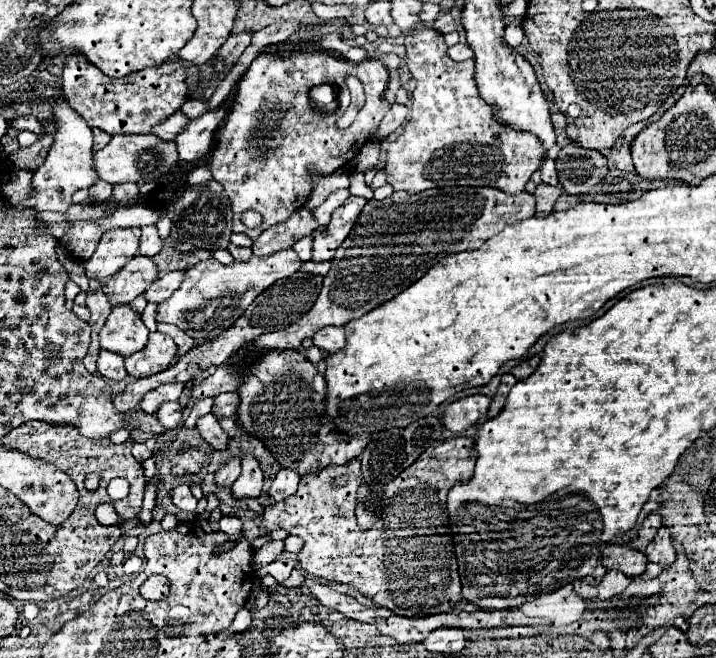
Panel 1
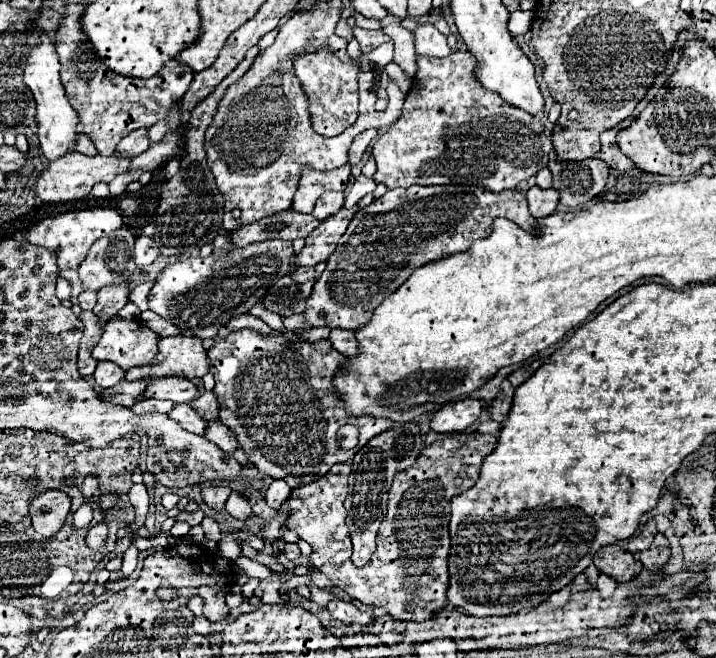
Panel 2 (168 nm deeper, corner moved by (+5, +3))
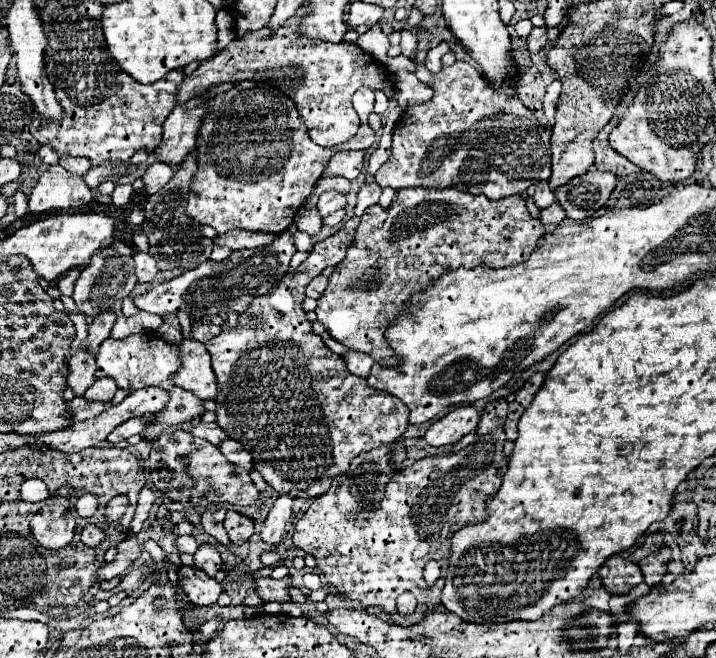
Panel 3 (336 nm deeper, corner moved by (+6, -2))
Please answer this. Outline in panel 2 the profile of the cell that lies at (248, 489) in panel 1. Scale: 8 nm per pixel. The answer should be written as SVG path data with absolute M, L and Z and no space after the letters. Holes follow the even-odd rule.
M233 492L233 494L229 496L225 510L227 510L227 514L231 514L231 516L237 518L237 520L247 520L247 518L253 516L253 510L251 510L251 504L247 502L247 498L243 498L243 496L237 494L237 492Z

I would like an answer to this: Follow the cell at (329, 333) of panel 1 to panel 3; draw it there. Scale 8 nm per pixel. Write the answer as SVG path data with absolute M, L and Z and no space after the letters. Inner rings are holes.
M350 349L342 357L344 357L350 373L354 373L358 377L368 377L368 373L372 369L372 363L374 363L372 357L366 357L366 353L358 353L356 349Z

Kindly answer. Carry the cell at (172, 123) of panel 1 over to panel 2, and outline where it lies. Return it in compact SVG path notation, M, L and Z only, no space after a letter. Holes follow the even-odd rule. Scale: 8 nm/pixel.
M139 128L137 132L131 132L129 136L125 136L119 144L117 144L117 148L115 148L115 152L119 154L119 156L127 156L127 158L135 158L135 156L139 156L141 152L145 152L149 148L149 138L147 138L147 130L143 130L143 128Z

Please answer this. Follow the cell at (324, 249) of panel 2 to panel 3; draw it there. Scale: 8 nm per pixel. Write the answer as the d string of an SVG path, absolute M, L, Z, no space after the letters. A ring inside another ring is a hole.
M352 217L340 231L324 241L318 241L308 259L302 261L296 271L286 273L276 289L272 289L266 297L256 297L256 301L248 305L246 313L240 315L238 327L226 327L226 331L206 343L206 349L212 355L212 369L218 379L216 423L230 439L240 441L246 451L254 453L256 471L260 471L264 481L280 495L286 493L302 499L322 495L328 491L336 475L346 473L356 455L396 441L408 427L408 407L386 391L370 389L366 379L354 377L344 367L342 357L332 353L324 341L312 333L312 323L306 319L302 309L306 285L328 265L338 265L344 259L346 247L354 241L358 221L358 217ZM252 317L260 319L256 329L252 327Z

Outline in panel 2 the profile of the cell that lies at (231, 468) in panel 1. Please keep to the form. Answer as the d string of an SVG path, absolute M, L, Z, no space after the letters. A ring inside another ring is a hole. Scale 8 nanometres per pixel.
M215 486L215 488L203 488L203 502L213 508L213 510L223 510L225 508L225 502L231 494L231 488L225 488L225 486Z

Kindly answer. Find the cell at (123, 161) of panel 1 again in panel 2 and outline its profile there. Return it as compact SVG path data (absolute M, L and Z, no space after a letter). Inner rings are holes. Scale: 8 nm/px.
M69 152L53 162L49 162L47 170L39 176L35 184L35 196L41 202L71 202L71 200L83 200L89 196L91 186L99 182L111 182L117 174L127 172L131 160L127 158L115 158L113 156L85 156L79 152Z

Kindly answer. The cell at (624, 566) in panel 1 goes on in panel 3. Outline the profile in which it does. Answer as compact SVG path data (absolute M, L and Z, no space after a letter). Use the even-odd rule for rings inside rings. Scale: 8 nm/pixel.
M622 555L608 557L606 563L598 569L598 575L600 575L606 591L612 593L612 595L628 593L630 587L644 581L644 575L642 575L640 567L636 563L624 559Z

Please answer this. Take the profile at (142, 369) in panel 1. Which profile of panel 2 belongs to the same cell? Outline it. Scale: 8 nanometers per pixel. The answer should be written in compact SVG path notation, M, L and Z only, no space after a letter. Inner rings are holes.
M171 336L159 340L159 356L149 368L133 368L125 374L125 380L135 382L151 376L181 376L203 378L209 372L207 350L197 336Z

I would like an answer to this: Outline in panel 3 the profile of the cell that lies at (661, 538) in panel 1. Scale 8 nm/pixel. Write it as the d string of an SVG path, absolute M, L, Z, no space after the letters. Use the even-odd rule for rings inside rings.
M662 547L660 551L656 551L656 553L648 555L646 559L642 559L638 565L644 573L644 583L648 583L652 587L658 585L662 575L666 573L666 563L668 561L670 561L670 549L668 547Z

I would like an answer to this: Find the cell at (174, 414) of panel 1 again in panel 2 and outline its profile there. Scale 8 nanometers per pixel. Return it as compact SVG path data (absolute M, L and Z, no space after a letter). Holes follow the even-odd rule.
M177 404L169 412L169 416L173 420L177 420L181 424L181 428L185 428L187 432L193 432L193 434L203 434L207 430L207 426L209 426L209 422L203 420L189 404Z

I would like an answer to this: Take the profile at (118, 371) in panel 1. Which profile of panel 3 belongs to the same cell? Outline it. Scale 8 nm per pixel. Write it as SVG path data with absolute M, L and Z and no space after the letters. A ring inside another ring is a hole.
M102 377L102 379L96 379L96 383L84 395L86 395L86 399L90 397L92 401L108 401L114 397L116 389L118 387L114 385L112 377Z

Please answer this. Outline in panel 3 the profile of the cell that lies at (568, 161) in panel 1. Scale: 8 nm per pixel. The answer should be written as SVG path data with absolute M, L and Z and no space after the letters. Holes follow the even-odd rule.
M592 167L584 175L578 175L570 179L566 185L558 187L556 199L570 219L582 221L592 217L596 209L604 207L614 187L616 187L614 173L606 173Z

